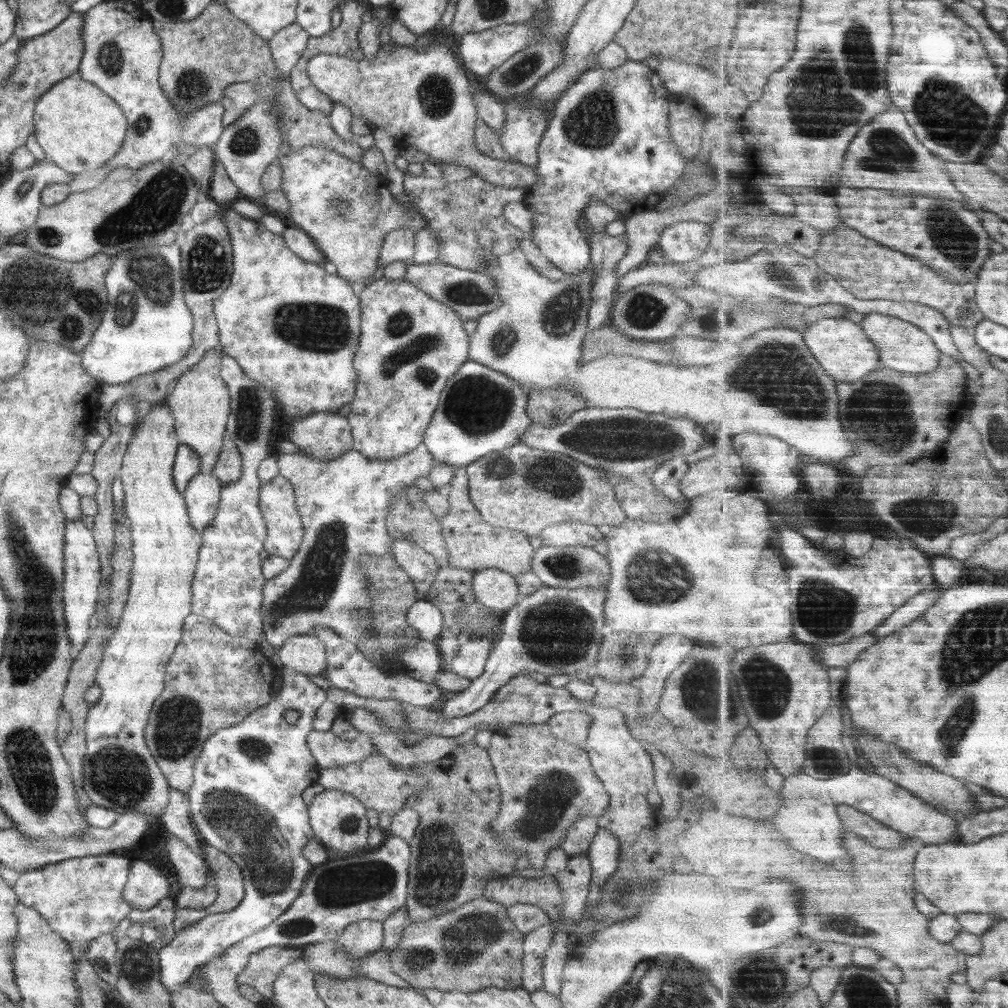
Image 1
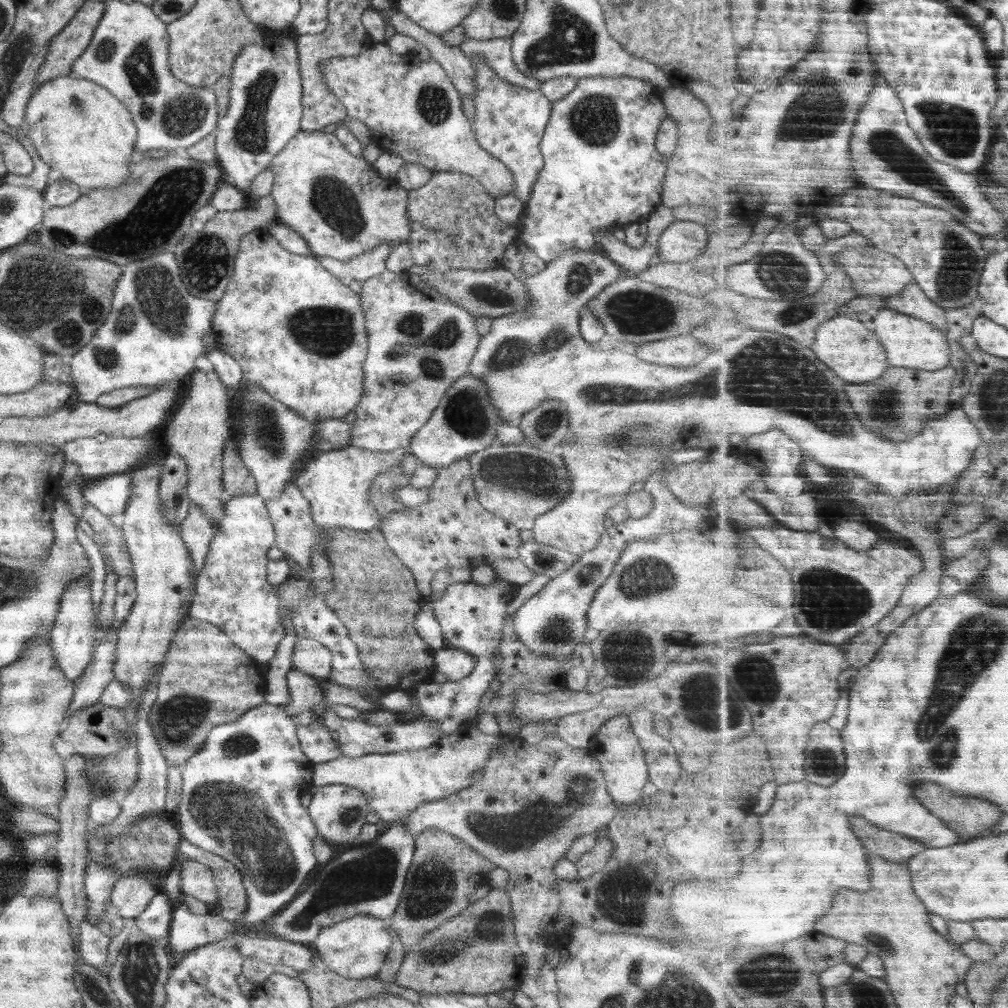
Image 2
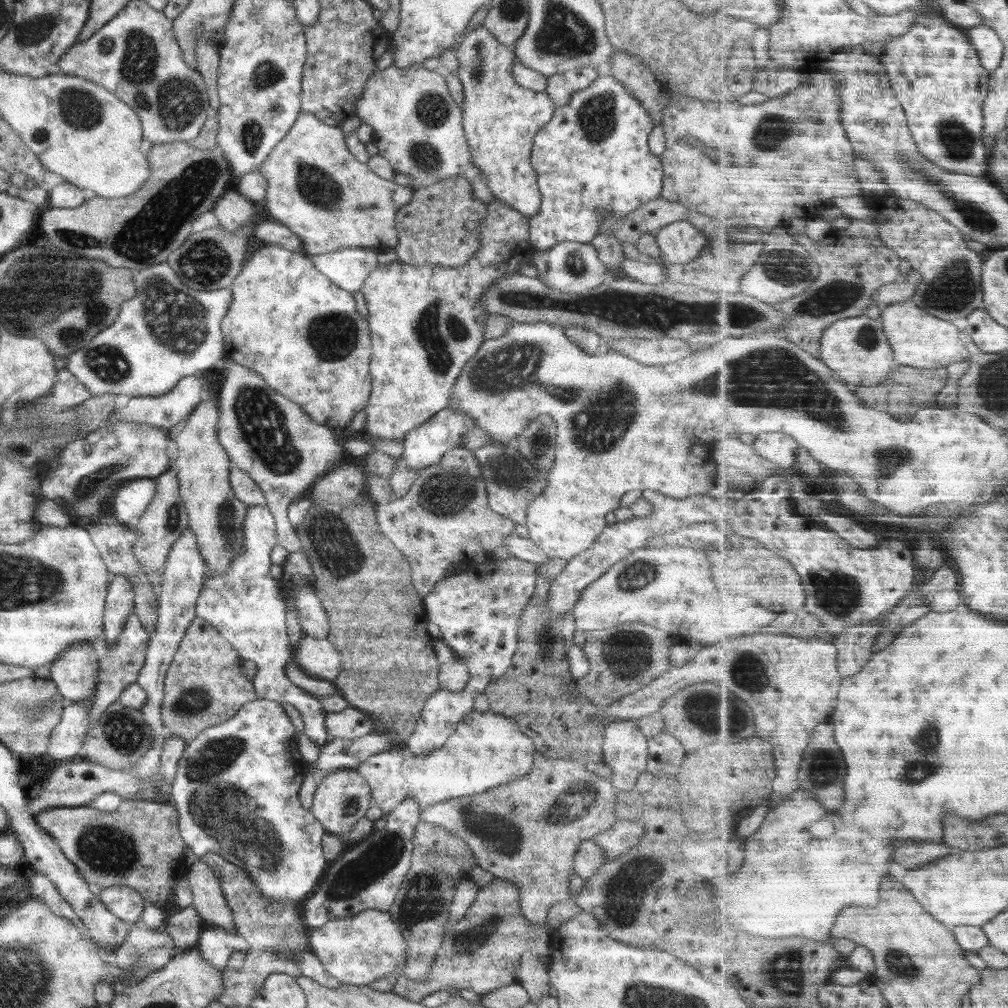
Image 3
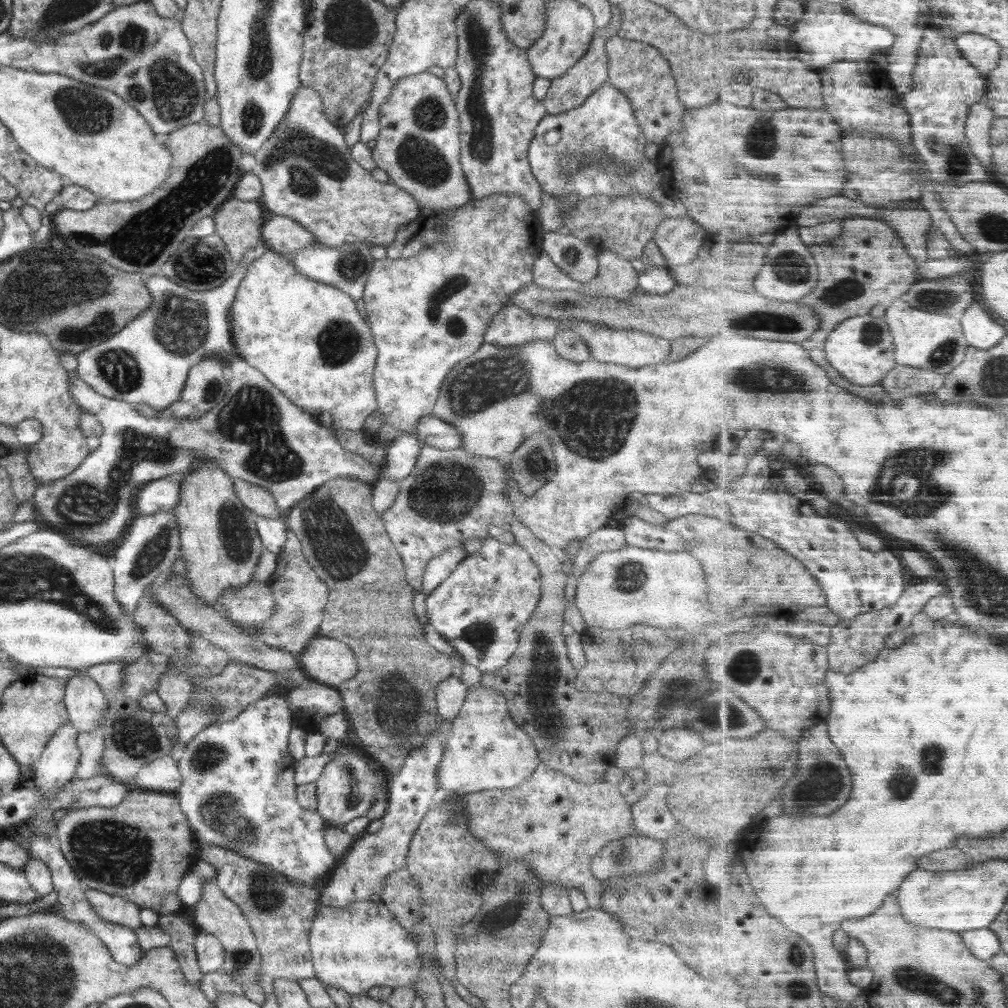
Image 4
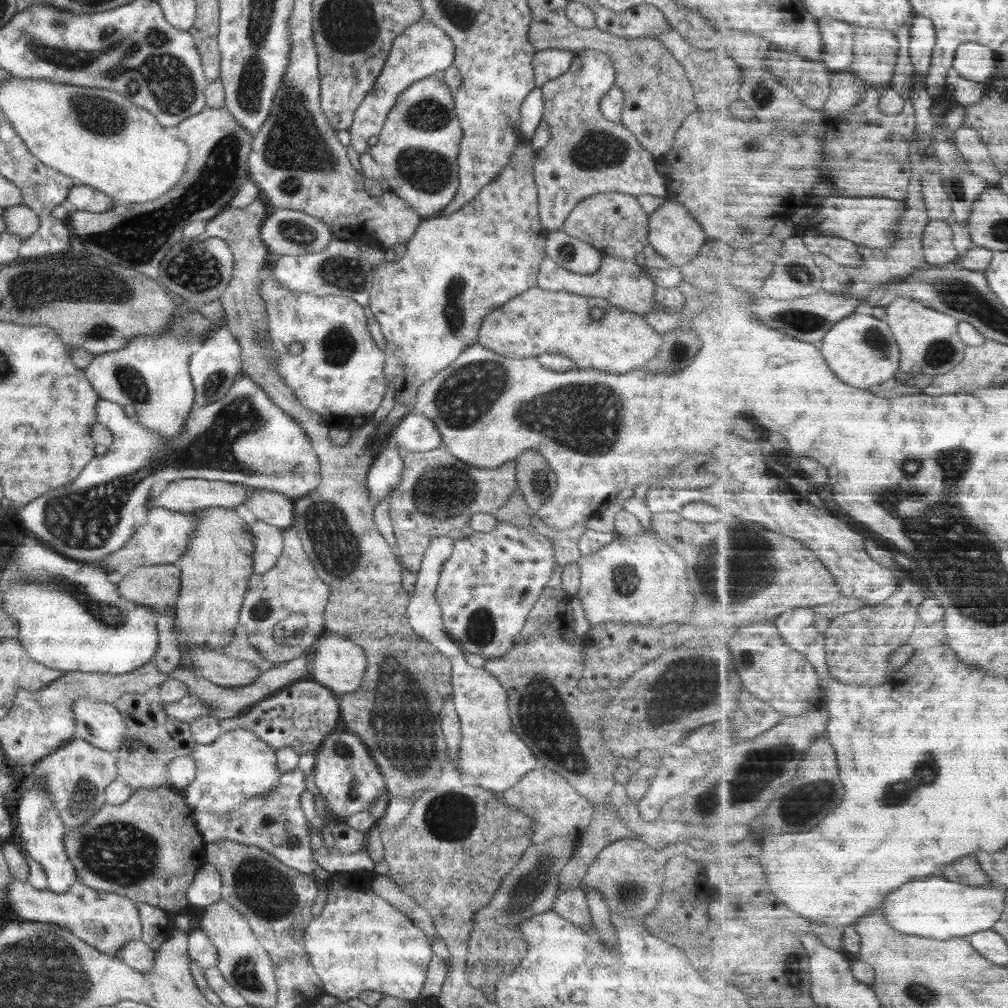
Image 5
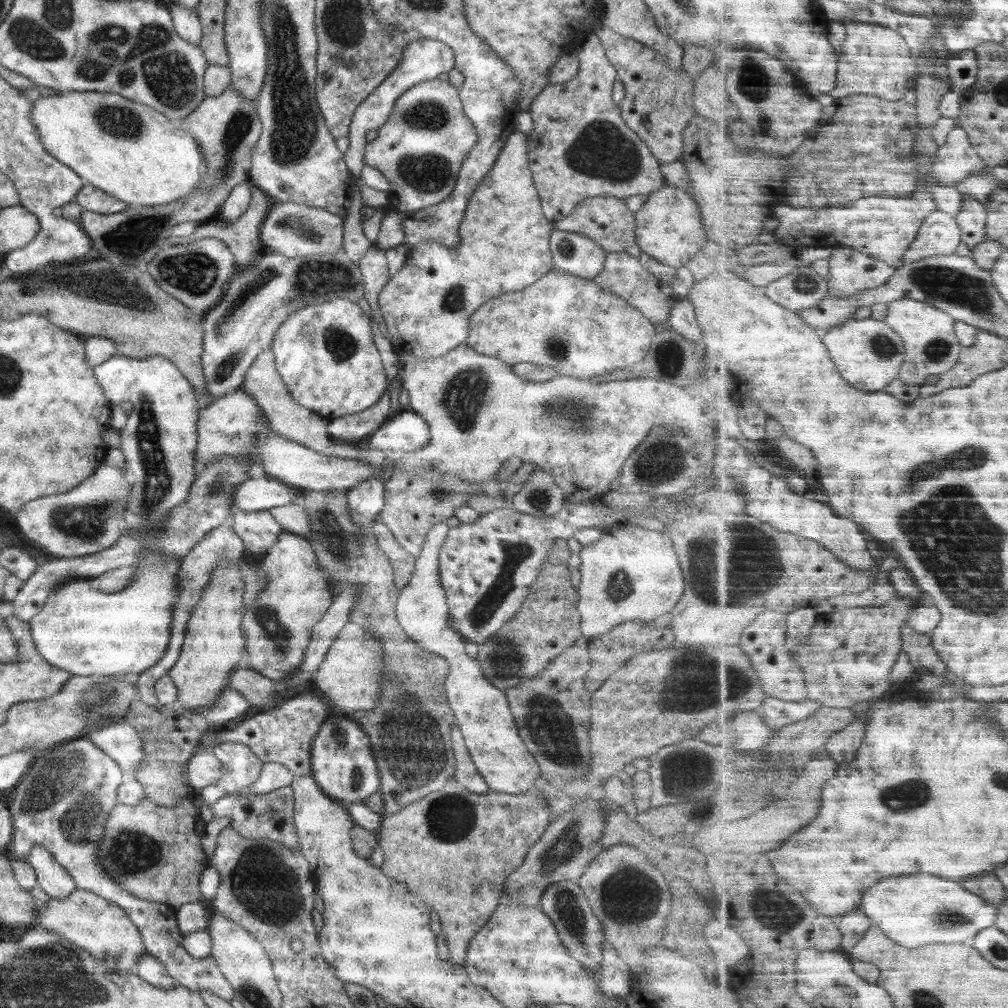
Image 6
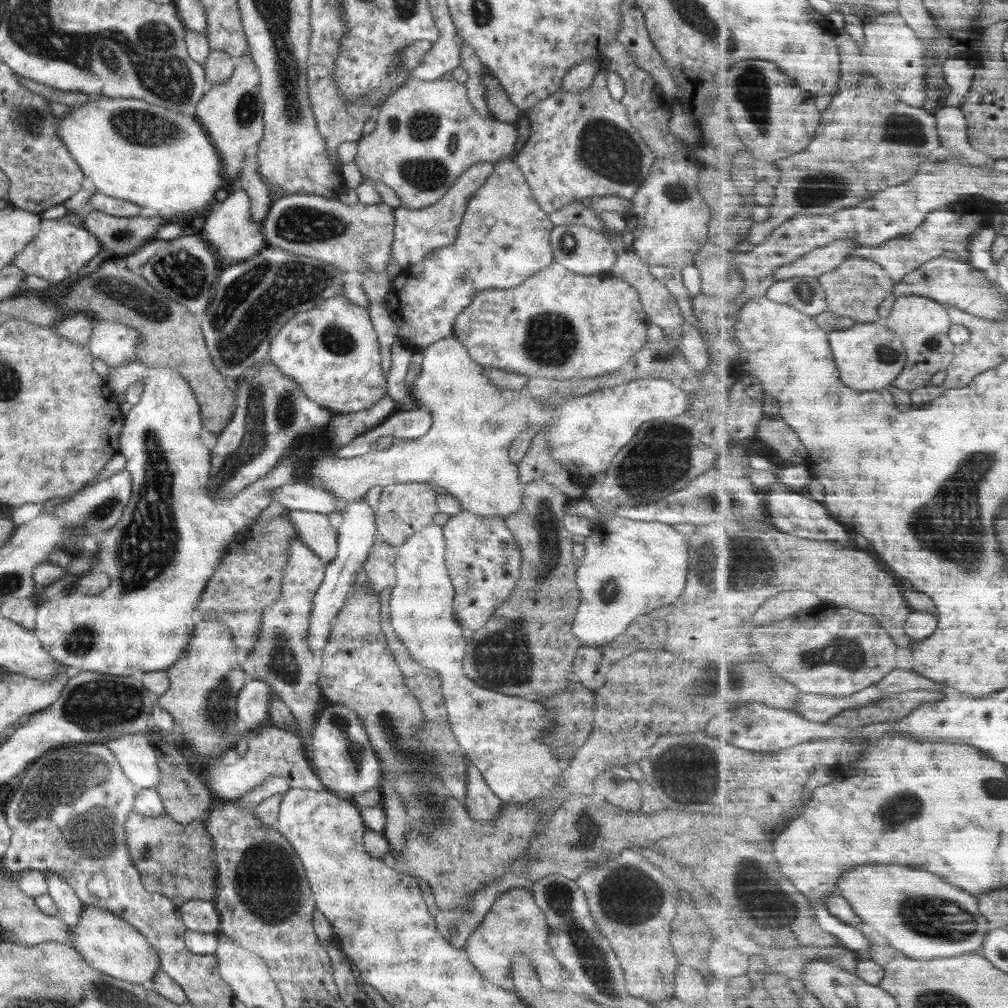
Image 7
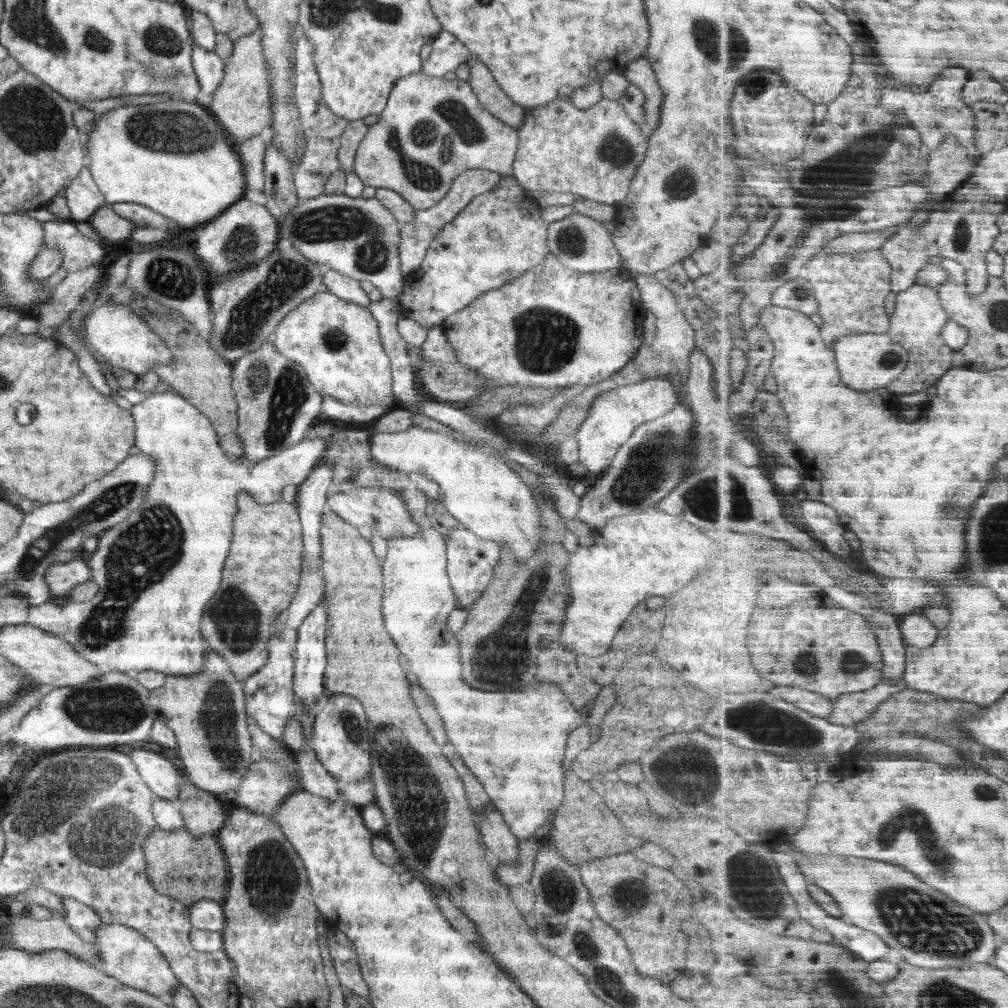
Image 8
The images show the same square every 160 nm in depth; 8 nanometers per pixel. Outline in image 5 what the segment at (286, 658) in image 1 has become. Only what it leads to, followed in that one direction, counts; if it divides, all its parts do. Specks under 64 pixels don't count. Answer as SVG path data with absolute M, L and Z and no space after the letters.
M327 633L314 645L317 653L309 671L310 678L329 688L334 694L354 692L366 672L366 658L360 646L341 635Z

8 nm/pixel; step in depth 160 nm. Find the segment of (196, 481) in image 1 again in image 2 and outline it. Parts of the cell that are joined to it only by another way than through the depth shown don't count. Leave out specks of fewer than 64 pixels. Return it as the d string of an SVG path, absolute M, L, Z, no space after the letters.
M191 503L186 518L179 524L182 540L193 560L193 581L204 564L209 553L209 544L213 539L215 529L211 520L202 512L199 506Z

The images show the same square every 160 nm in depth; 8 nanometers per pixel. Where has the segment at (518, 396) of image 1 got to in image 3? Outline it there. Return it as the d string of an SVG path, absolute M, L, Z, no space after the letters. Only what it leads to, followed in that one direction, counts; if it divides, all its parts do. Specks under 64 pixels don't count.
M442 409L425 423L413 428L405 435L403 443L403 455L400 458L400 465L411 468L413 471L426 468L431 464L438 464L438 461L453 448L460 447L463 442L463 434L475 427L472 417L460 411Z

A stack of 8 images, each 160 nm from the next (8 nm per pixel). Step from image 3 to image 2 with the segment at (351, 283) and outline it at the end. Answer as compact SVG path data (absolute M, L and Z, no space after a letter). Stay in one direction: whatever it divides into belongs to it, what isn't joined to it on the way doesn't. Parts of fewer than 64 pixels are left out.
M380 244L371 252L361 253L346 263L324 256L318 257L317 260L340 280L349 274L354 280L364 282L387 270L386 259L388 259L388 254L392 253L392 248L390 244Z

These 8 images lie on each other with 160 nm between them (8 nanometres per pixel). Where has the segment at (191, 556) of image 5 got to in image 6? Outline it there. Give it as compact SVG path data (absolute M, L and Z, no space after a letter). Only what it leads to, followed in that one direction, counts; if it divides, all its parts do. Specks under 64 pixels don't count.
M226 561L217 566L211 579L205 584L200 602L192 610L180 658L167 674L176 685L182 706L180 710L185 713L215 703L217 696L229 687L227 684L230 673L247 667L242 662L245 640L242 639L240 622L246 607L242 602L245 584L240 566Z

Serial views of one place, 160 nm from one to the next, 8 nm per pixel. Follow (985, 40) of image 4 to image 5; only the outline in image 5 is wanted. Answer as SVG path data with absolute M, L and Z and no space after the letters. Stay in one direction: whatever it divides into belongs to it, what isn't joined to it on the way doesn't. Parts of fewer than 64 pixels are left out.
M979 42L963 44L955 56L955 67L967 79L986 83L997 72L996 50Z

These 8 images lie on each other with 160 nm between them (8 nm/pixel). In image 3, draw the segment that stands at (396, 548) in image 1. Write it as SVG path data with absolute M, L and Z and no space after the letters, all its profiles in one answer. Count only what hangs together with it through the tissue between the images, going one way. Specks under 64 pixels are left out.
M464 447L449 450L438 461L415 471L416 480L404 496L392 498L389 503L376 504L375 511L380 530L386 538L403 553L411 566L413 587L420 597L426 597L435 584L445 576L445 570L463 558L474 558L476 554L491 554L493 549L505 544L505 538L515 531L516 523L494 512L487 503L487 490L481 477L479 462L473 451Z

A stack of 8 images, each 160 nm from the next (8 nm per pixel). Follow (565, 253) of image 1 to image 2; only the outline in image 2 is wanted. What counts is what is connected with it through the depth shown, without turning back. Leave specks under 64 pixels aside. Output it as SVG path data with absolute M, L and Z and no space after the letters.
M591 76L577 79L576 86L572 89L572 92L569 92L563 99L551 104L551 116L539 147L543 157L543 167L540 169L538 178L536 178L536 184L532 186L530 200L527 202L527 206L523 208L522 214L520 214L516 222L519 231L518 240L524 248L530 248L544 263L550 263L552 260L562 257L570 249L590 251L591 248L594 248L594 241L600 230L612 226L625 227L631 223L644 221L661 204L661 193L667 163L669 162L668 157L659 154L656 146L654 146L658 128L662 120L667 116L667 108L661 99L661 93L660 89L637 78Z

